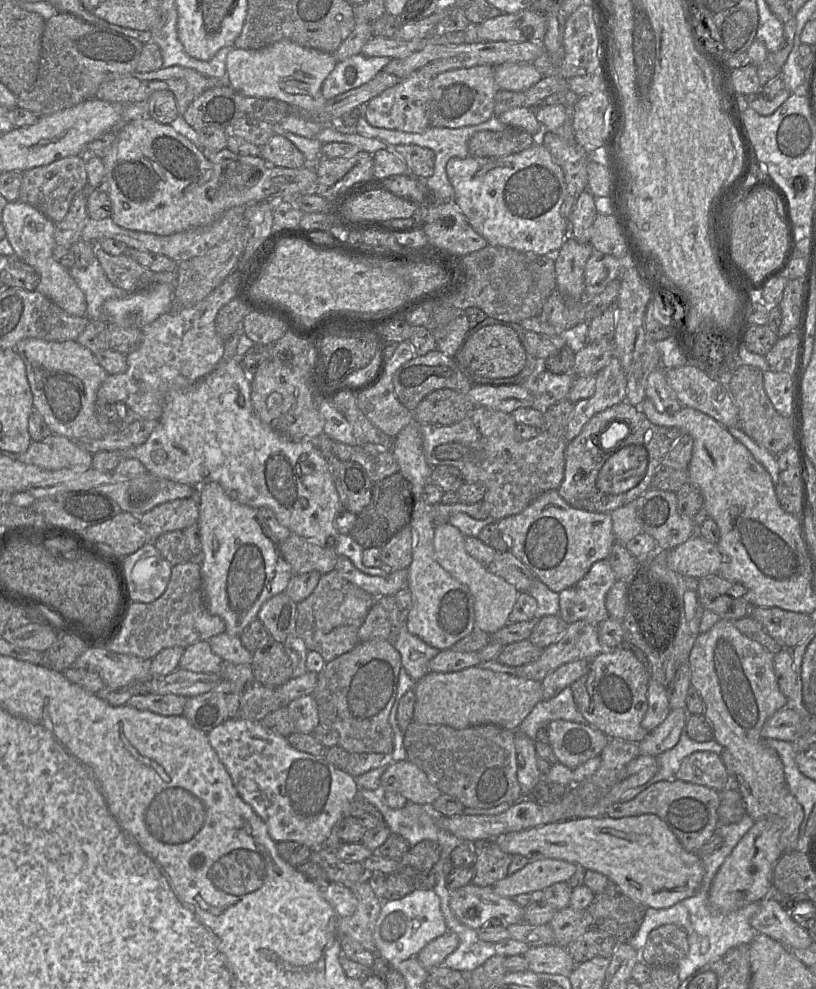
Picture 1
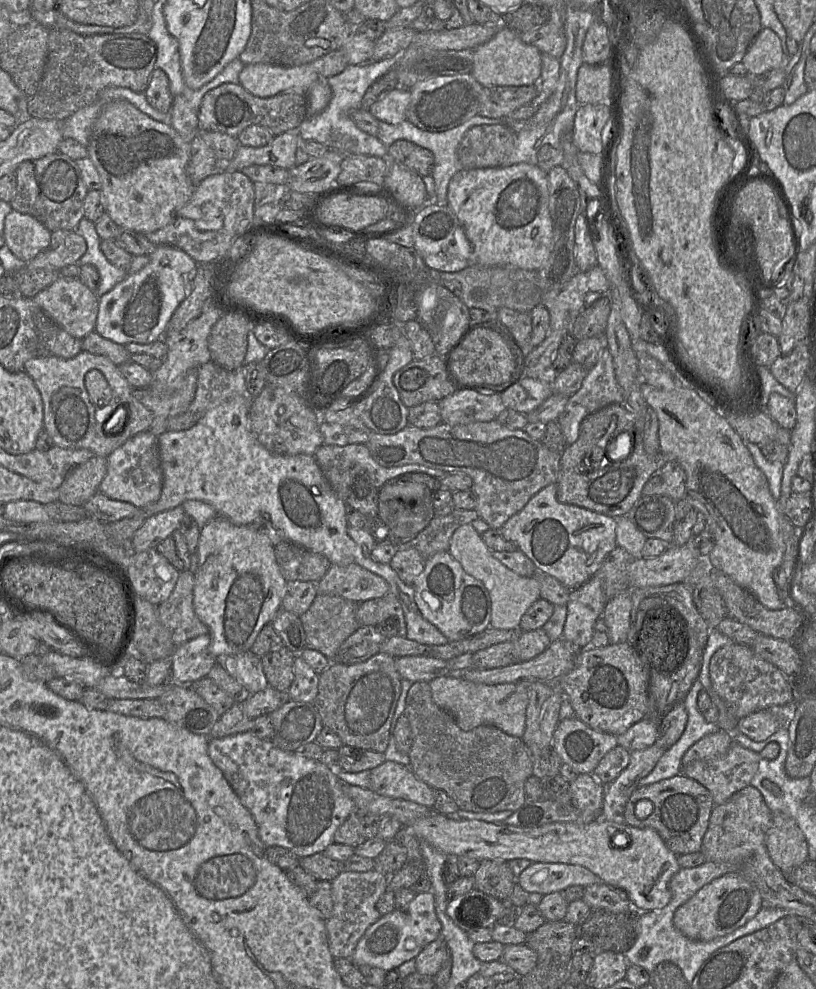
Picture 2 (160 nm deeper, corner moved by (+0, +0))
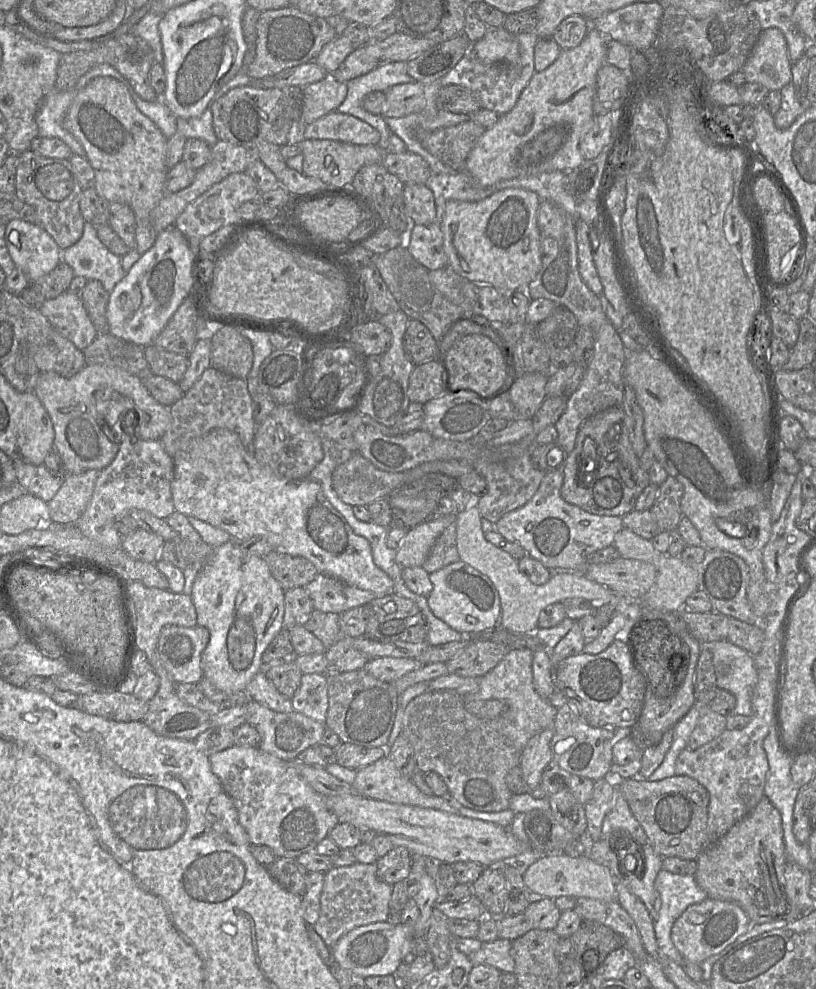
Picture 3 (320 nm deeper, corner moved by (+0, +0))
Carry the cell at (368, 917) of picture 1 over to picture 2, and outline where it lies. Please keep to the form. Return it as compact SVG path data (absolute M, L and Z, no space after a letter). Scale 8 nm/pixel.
M375 869L367 872L342 871L331 881L332 915L326 920L329 950L334 959L351 959L365 931L381 917L376 908L388 887L389 876Z

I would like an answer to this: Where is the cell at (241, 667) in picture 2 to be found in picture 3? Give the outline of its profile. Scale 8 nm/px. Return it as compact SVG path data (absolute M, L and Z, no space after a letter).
M263 669L254 675L246 686L245 692L249 699L254 700L273 711L281 713L293 711L291 700L276 689L266 677Z

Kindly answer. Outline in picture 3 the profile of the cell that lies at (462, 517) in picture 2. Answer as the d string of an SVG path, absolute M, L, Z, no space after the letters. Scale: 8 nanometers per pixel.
M456 522L444 529L431 548L422 568L428 574L460 561L456 546Z

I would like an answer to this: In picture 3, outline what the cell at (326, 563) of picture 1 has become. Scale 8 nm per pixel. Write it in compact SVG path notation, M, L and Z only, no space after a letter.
M273 550L264 559L270 573L285 591L305 587L319 574L315 566L303 557Z

